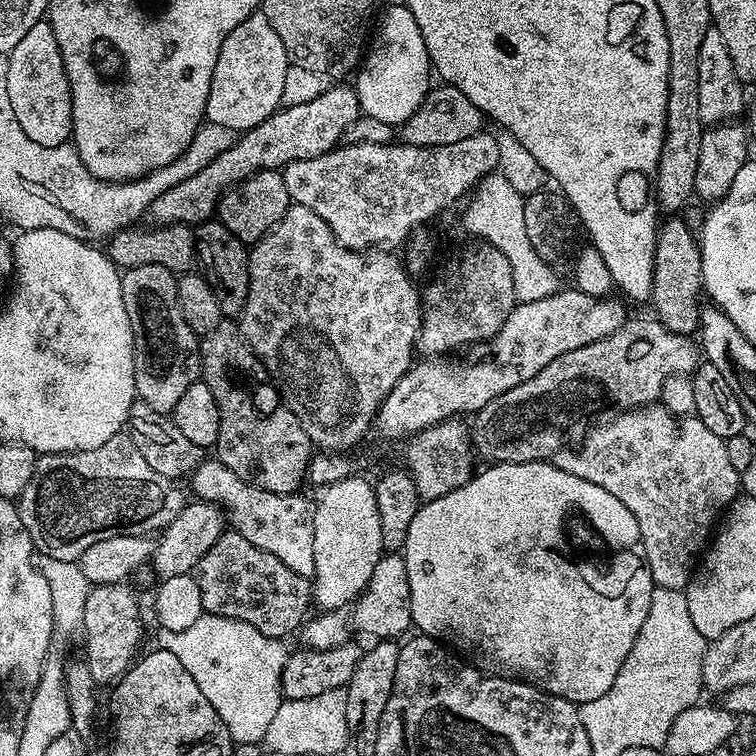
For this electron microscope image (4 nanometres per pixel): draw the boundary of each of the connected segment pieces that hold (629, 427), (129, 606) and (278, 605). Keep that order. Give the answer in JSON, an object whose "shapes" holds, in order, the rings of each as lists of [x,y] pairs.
{"shapes":[[[[659,403],[649,404],[643,408],[621,411],[616,414],[616,417],[609,424],[600,424],[597,428],[595,425],[579,446],[556,453],[554,462],[559,468],[566,470],[570,474],[574,474],[578,478],[586,478],[586,482],[594,482],[594,486],[598,486],[602,490],[606,490],[610,496],[618,498],[618,502],[622,502],[622,506],[626,506],[626,510],[630,510],[630,514],[634,514],[634,518],[640,527],[640,543],[644,551],[644,558],[648,560],[648,565],[652,571],[653,585],[658,588],[669,588],[670,590],[687,589],[688,582],[694,575],[694,569],[697,567],[698,561],[701,559],[702,553],[705,551],[718,521],[721,519],[722,513],[742,492],[740,472],[734,470],[734,465],[730,463],[730,458],[726,454],[724,440],[718,438],[718,434],[713,434],[707,426],[702,426],[702,422],[696,415],[679,417],[674,415],[673,412],[669,412],[667,408]]],[[[127,583],[98,584],[89,591],[84,607],[84,638],[82,648],[92,648],[92,657],[86,661],[90,674],[97,685],[111,685],[120,679],[134,663],[136,647],[140,644],[140,635],[144,624],[140,621],[140,600]]],[[[226,530],[196,564],[194,575],[201,590],[202,608],[214,616],[246,622],[262,634],[285,638],[304,624],[312,608],[313,585],[309,577],[299,576],[286,562],[266,554],[246,542],[242,534]]]]}

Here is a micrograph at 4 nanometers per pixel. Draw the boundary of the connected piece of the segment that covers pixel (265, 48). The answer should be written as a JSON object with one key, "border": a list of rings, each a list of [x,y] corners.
{"border":[[[263,10],[247,16],[222,42],[214,78],[204,111],[207,123],[226,126],[237,134],[249,132],[258,122],[270,118],[282,104],[282,86],[286,86],[286,70],[290,66],[286,46],[274,31]]]}

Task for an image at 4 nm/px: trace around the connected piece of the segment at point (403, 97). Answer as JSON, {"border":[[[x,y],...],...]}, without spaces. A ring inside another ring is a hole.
{"border":[[[403,2],[390,5],[384,12],[384,21],[380,24],[376,45],[373,48],[371,45],[366,63],[354,76],[361,113],[393,126],[404,124],[414,114],[414,110],[422,106],[426,98],[430,87],[428,72],[430,76],[428,51],[422,42],[422,34],[416,31],[414,14],[410,14]]]}

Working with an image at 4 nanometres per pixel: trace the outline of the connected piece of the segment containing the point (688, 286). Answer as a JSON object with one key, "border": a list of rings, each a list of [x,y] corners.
{"border":[[[668,218],[668,221],[659,225],[656,233],[656,249],[654,250],[654,270],[652,271],[652,294],[650,297],[650,305],[654,311],[655,319],[660,321],[662,326],[666,326],[666,330],[674,330],[676,334],[682,334],[683,336],[692,336],[693,333],[699,329],[700,316],[702,311],[702,303],[700,304],[700,296],[702,300],[702,293],[704,292],[704,279],[702,278],[702,258],[700,257],[700,241],[694,230],[684,218]]]}

